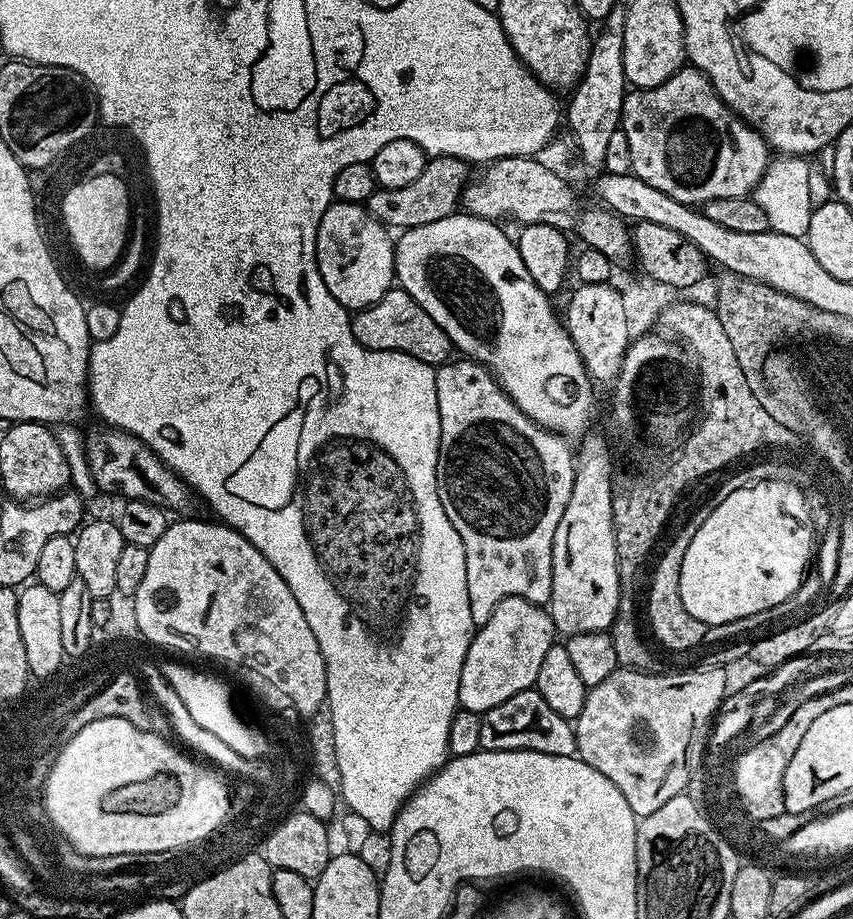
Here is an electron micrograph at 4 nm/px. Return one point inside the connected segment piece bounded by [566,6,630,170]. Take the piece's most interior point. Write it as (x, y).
(593, 115)

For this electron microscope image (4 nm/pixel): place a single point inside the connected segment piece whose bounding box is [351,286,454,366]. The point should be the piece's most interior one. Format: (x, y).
(396, 323)

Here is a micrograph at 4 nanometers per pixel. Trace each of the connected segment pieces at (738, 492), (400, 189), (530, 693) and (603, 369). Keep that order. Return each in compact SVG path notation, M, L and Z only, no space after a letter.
M761 480L759 483L748 484L742 489L736 489L726 497L714 510L710 511L709 516L698 526L694 538L690 538L690 546L686 546L686 558L682 558L682 574L680 575L680 593L682 594L682 606L698 622L709 626L713 624L732 623L736 619L748 618L752 614L759 614L762 610L770 610L772 606L778 606L780 602L795 594L800 584L802 584L805 572L810 568L808 559L812 556L812 520L809 507L804 502L803 493L792 483L786 481Z
M453 156L431 157L427 166L422 170L422 174L418 174L418 178L414 178L414 182L410 182L410 186L398 186L397 188L377 187L376 192L370 194L370 198L366 202L368 213L389 230L407 230L414 226L426 226L426 222L438 222L438 218L446 218L457 211L464 188L467 187L470 181L468 168L469 165L465 161Z
M535 687L519 691L506 702L481 712L480 721L480 747L485 752L530 749L538 753L554 754L556 757L572 756L576 753L576 731L573 723L555 714Z
M611 283L607 284L580 284L572 292L572 297L568 300L568 320L566 316L566 327L578 354L582 358L584 368L588 371L589 377L597 385L611 385L619 375L620 366L624 361L624 355L630 343L630 337L627 330L627 316L629 305L624 305L624 300L620 297L620 292L612 288Z

